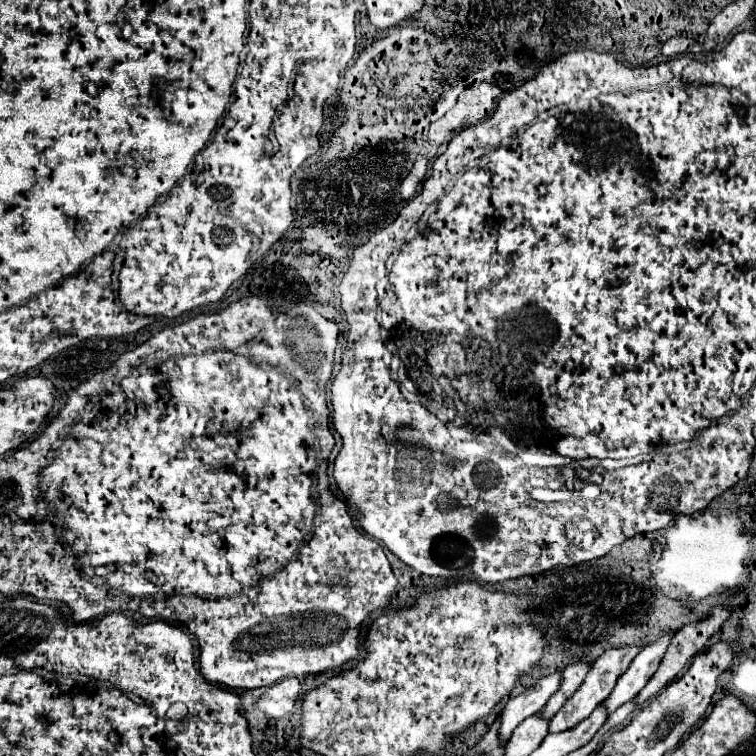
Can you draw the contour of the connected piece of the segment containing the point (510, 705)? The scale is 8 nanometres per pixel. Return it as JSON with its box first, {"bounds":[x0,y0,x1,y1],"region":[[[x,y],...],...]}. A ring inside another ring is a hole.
{"bounds":[499,673,563,741],"region":[[[561,673],[547,675],[547,677],[539,679],[539,683],[535,683],[527,691],[523,691],[521,695],[511,697],[507,701],[505,709],[501,711],[501,729],[499,729],[499,735],[503,741],[507,741],[511,737],[511,733],[517,725],[521,725],[527,717],[539,713],[545,707],[545,703],[559,691],[561,679],[563,679]]]}

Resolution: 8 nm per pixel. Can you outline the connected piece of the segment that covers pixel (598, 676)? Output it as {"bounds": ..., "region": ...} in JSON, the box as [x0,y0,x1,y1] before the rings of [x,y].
{"bounds":[549,647,639,733],"region":[[[623,647],[623,649],[609,649],[605,653],[601,653],[597,657],[597,661],[593,663],[591,671],[587,673],[581,689],[577,689],[577,693],[561,707],[561,711],[551,719],[551,725],[549,725],[549,733],[559,733],[559,731],[565,731],[565,729],[571,729],[571,725],[577,725],[579,721],[583,721],[585,717],[589,717],[593,713],[593,709],[597,707],[597,703],[601,703],[605,697],[611,695],[613,687],[615,687],[615,681],[627,671],[627,667],[631,665],[631,661],[635,659],[635,655],[639,653],[639,649],[635,647]]]}

